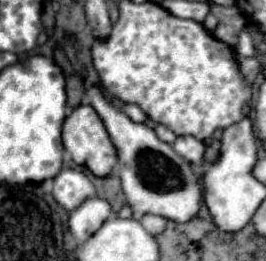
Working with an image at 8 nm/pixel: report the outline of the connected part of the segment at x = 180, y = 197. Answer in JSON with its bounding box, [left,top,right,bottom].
[88,87,202,223]

